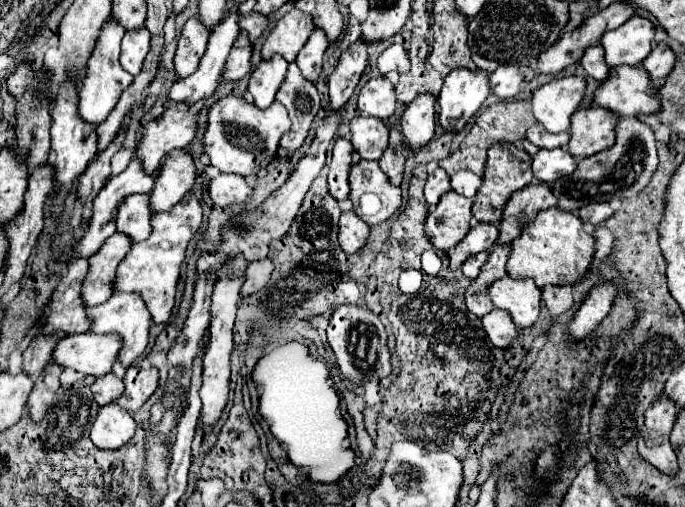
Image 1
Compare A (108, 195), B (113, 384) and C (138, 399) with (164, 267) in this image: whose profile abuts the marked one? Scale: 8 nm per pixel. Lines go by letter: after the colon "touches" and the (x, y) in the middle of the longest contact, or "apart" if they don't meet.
A: apart
B: apart
C: apart

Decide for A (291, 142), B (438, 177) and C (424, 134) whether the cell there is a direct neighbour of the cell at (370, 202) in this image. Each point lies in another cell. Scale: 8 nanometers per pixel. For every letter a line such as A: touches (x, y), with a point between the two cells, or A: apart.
A: apart
B: apart
C: apart

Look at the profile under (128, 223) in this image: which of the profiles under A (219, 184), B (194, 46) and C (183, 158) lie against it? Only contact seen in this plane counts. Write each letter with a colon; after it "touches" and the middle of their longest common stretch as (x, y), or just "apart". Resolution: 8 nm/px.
A: apart
B: apart
C: touches (148, 204)

